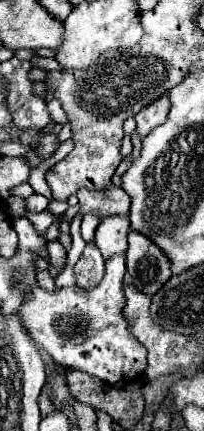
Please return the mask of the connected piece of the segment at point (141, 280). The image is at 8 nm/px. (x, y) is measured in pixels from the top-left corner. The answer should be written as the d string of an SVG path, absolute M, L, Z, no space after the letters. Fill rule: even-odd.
M133 230L129 236L127 272L133 276L133 284L147 296L153 296L173 274L167 254L151 242L147 236Z

